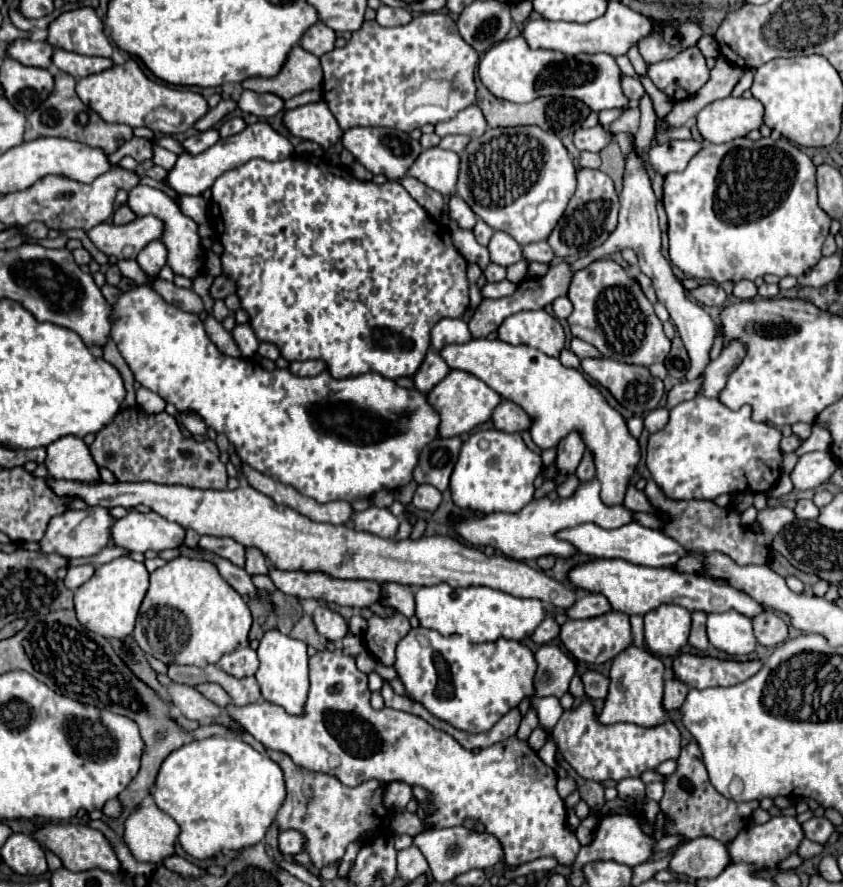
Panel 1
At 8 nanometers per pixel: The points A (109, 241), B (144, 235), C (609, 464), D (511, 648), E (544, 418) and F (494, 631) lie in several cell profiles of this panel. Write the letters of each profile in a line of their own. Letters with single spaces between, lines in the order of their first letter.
A B
C E
D
F

